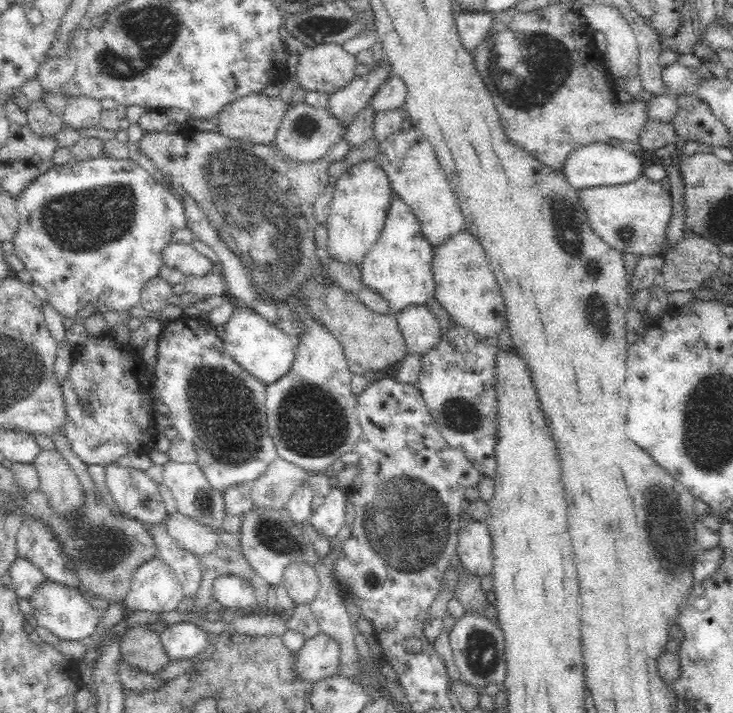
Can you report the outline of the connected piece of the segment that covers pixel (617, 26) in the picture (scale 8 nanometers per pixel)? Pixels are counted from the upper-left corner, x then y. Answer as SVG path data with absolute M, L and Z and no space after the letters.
M582 3L576 9L577 15L582 22L586 22L592 30L604 32L607 40L607 48L602 52L606 68L612 73L614 78L628 78L628 76L638 75L639 49L637 38L633 27L630 26L628 19L622 15L622 11L610 3Z

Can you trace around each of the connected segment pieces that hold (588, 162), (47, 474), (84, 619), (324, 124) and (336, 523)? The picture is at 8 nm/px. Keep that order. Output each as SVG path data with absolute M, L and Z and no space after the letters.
M616 142L592 143L574 150L572 155L568 156L562 172L566 175L566 179L570 181L570 185L585 189L602 185L628 184L643 174L643 168L639 155L635 152L630 153Z
M39 450L31 460L36 469L39 487L60 513L67 515L77 509L83 499L84 489L72 467L56 450Z
M47 580L40 588L36 588L29 604L31 606L32 621L37 622L42 628L46 628L62 640L80 642L84 638L92 636L96 632L98 624L100 624L100 611L93 608L80 594L79 590L66 584Z
M304 103L293 104L282 118L273 144L280 147L294 161L313 161L323 158L326 151L339 140L344 139L350 123L338 119L330 109L312 108Z
M330 487L329 493L323 497L323 501L317 505L308 523L316 529L328 541L333 539L344 526L344 510L346 510L346 498L349 491L336 487Z

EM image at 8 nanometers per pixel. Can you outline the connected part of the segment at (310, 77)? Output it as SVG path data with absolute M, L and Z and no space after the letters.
M338 43L303 46L297 66L298 84L307 91L334 94L350 84L358 61Z

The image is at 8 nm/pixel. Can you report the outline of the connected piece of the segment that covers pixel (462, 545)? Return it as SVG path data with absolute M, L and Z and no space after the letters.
M469 518L468 524L460 528L457 542L461 565L480 576L491 572L494 564L493 541L484 520Z

